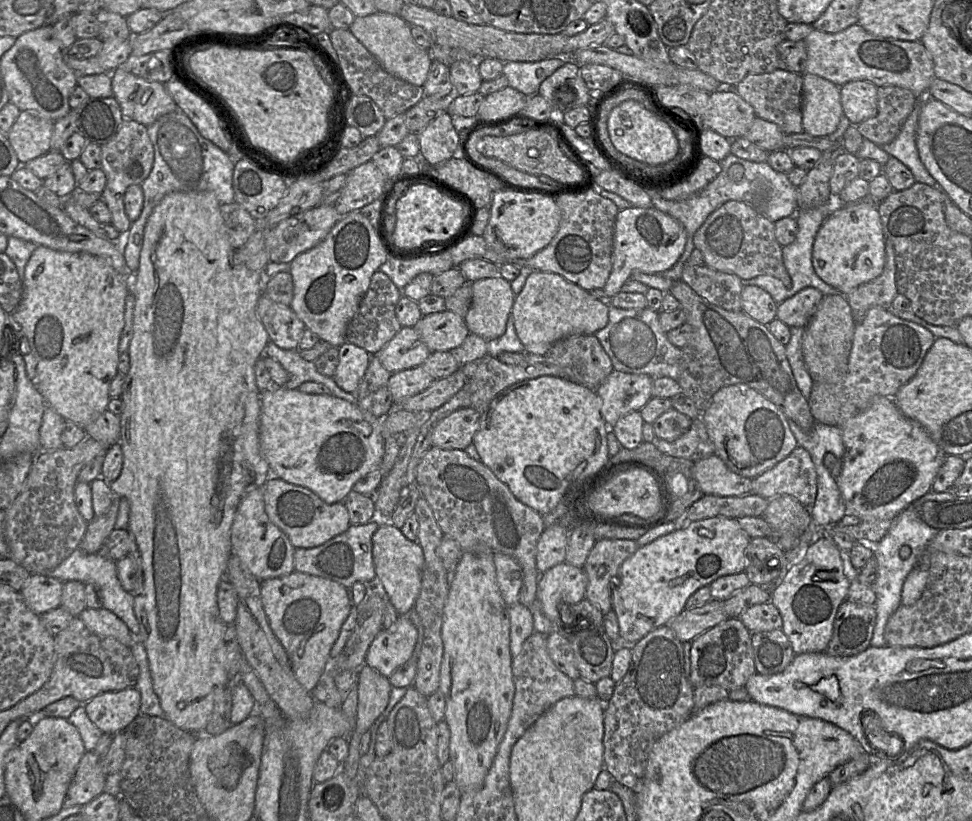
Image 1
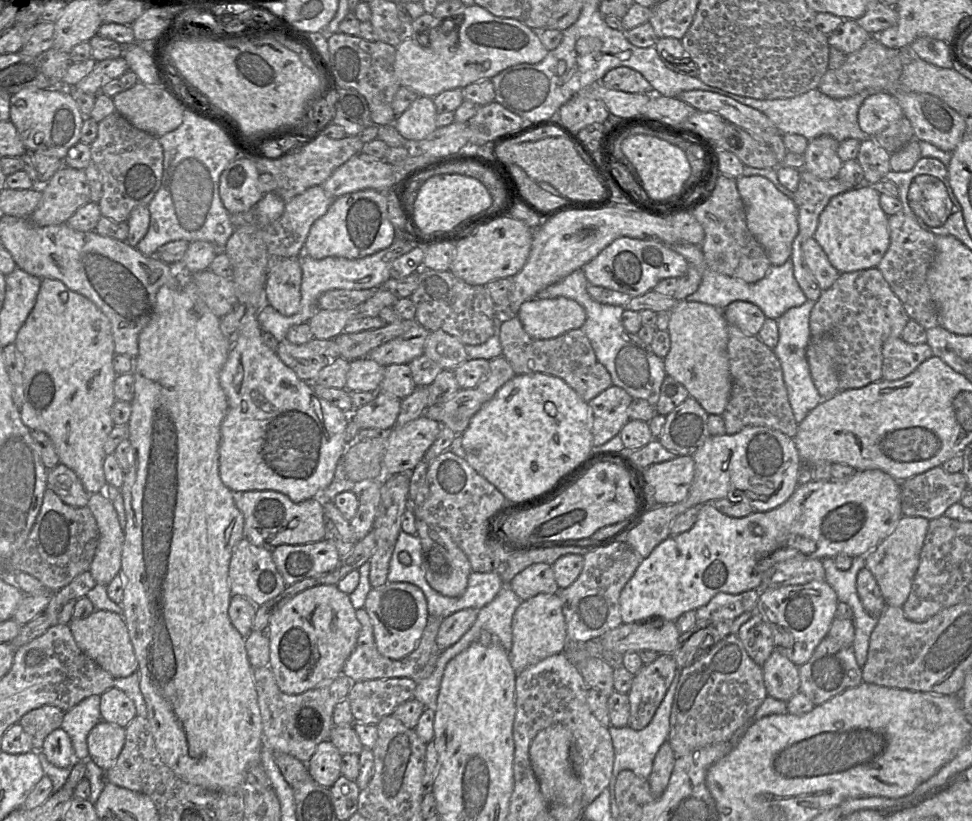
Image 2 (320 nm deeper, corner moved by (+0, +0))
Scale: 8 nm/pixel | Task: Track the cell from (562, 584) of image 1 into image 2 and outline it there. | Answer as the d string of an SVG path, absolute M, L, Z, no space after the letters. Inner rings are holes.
M539 593L523 600L512 618L512 647L509 651L511 666L518 674L546 657L563 652L568 641L562 602L557 593Z

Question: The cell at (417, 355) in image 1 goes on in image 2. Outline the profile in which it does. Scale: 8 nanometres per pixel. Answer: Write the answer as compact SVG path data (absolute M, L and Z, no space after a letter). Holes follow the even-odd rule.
M368 357L350 361L350 368L346 376L346 390L348 391L379 391L384 377L385 366Z

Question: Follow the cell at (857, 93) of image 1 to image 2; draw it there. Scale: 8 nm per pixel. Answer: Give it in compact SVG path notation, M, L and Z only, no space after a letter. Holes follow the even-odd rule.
M879 92L863 101L857 120L862 132L867 136L874 136L903 116L897 100L887 92Z

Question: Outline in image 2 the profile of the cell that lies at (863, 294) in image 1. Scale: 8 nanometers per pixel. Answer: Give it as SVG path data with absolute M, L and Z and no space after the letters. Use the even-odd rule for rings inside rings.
M877 267L840 273L833 285L821 292L816 300L809 319L811 336L830 336L837 345L836 372L839 389L861 388L882 379L882 346L888 338L901 337L902 331L909 321L899 298L891 290L889 284Z

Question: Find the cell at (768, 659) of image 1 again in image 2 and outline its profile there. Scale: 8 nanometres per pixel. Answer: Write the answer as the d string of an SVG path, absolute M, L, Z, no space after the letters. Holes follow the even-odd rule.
M774 650L761 668L769 696L787 702L799 692L799 667L778 651Z

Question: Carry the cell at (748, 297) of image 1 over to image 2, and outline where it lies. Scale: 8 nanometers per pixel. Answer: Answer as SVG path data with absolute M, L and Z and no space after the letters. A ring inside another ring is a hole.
M733 301L722 310L722 314L728 324L754 336L758 335L766 319L758 306L746 301Z

